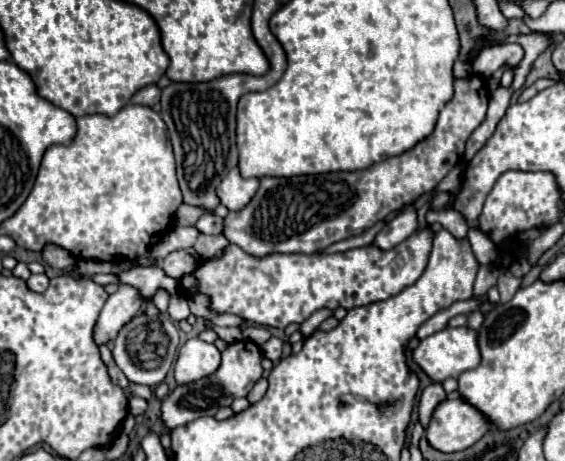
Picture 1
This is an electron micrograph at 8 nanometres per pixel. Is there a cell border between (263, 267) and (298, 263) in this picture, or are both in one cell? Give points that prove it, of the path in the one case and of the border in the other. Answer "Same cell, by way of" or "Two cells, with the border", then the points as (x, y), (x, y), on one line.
Same cell, by way of (276, 277)

